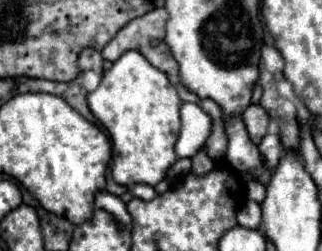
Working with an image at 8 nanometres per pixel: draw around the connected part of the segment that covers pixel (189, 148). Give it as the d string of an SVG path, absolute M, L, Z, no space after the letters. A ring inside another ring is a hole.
M195 103L181 105L181 133L175 145L177 157L193 157L211 135L211 117Z

